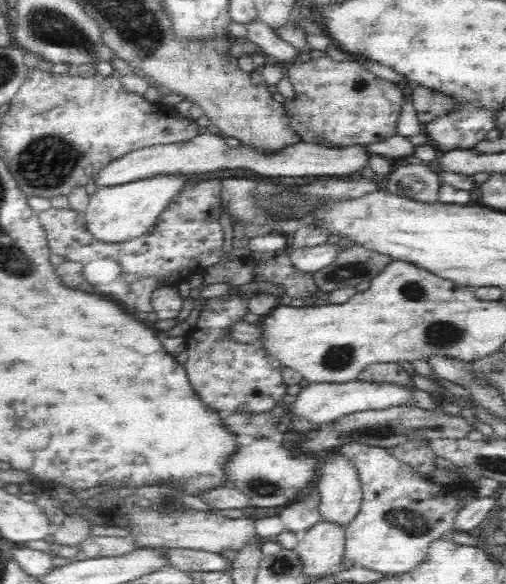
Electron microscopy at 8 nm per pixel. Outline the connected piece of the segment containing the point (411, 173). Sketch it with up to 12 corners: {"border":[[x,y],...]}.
{"border":[[426,165],[396,166],[386,176],[394,195],[434,203],[441,179]]}

